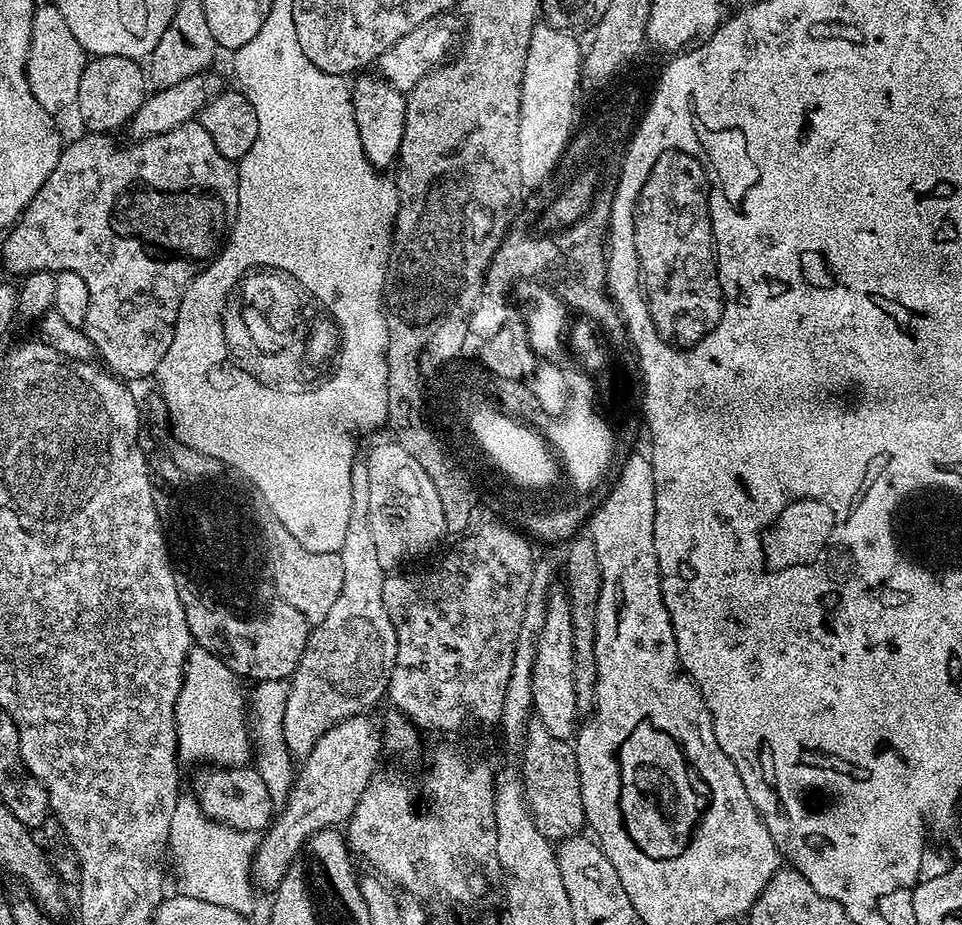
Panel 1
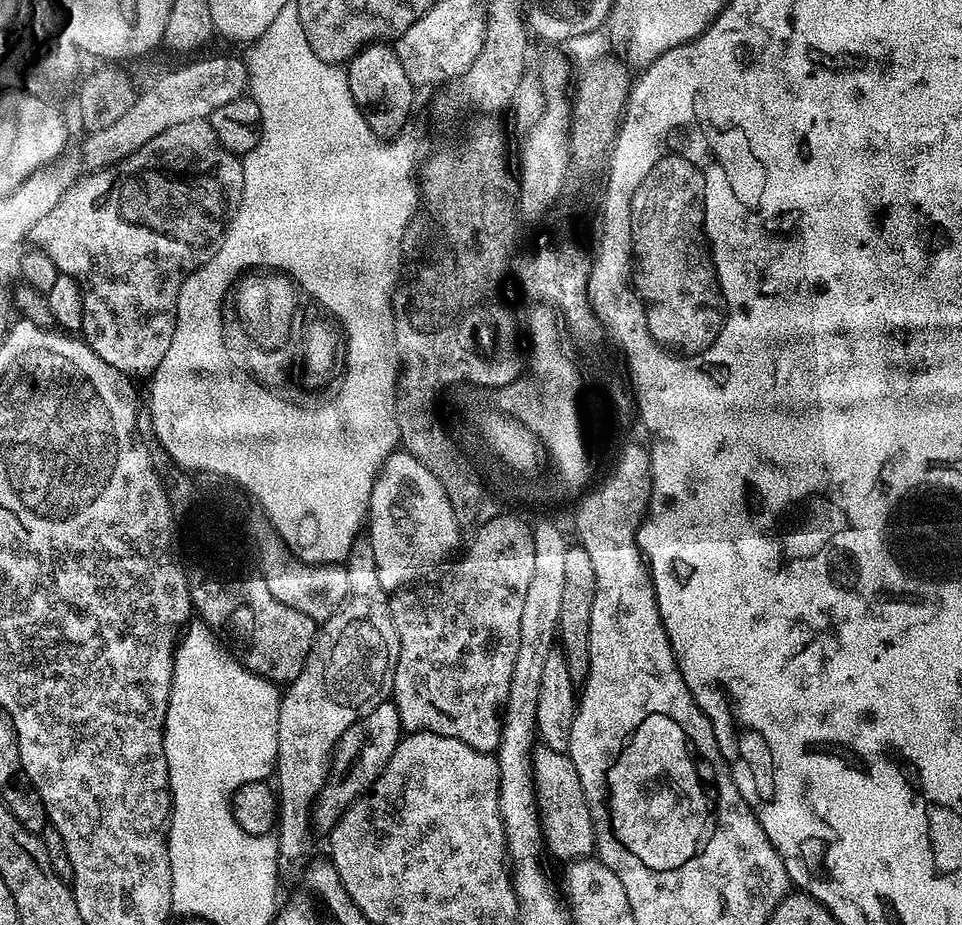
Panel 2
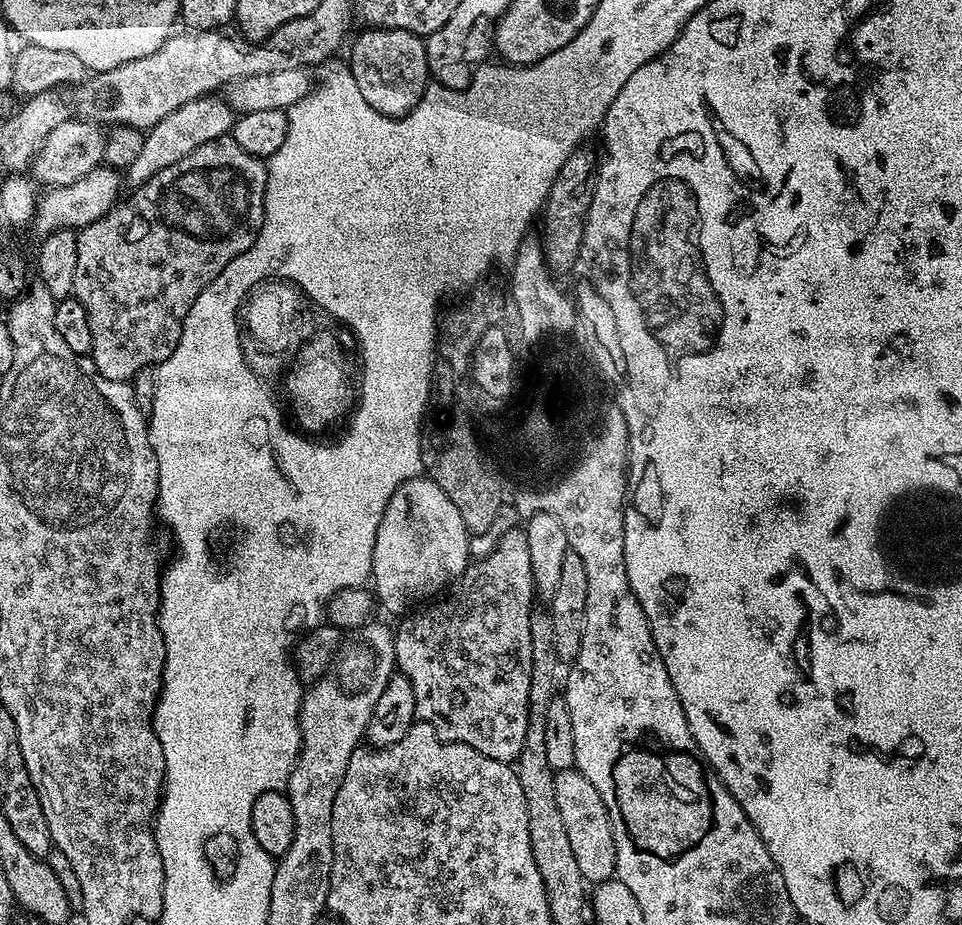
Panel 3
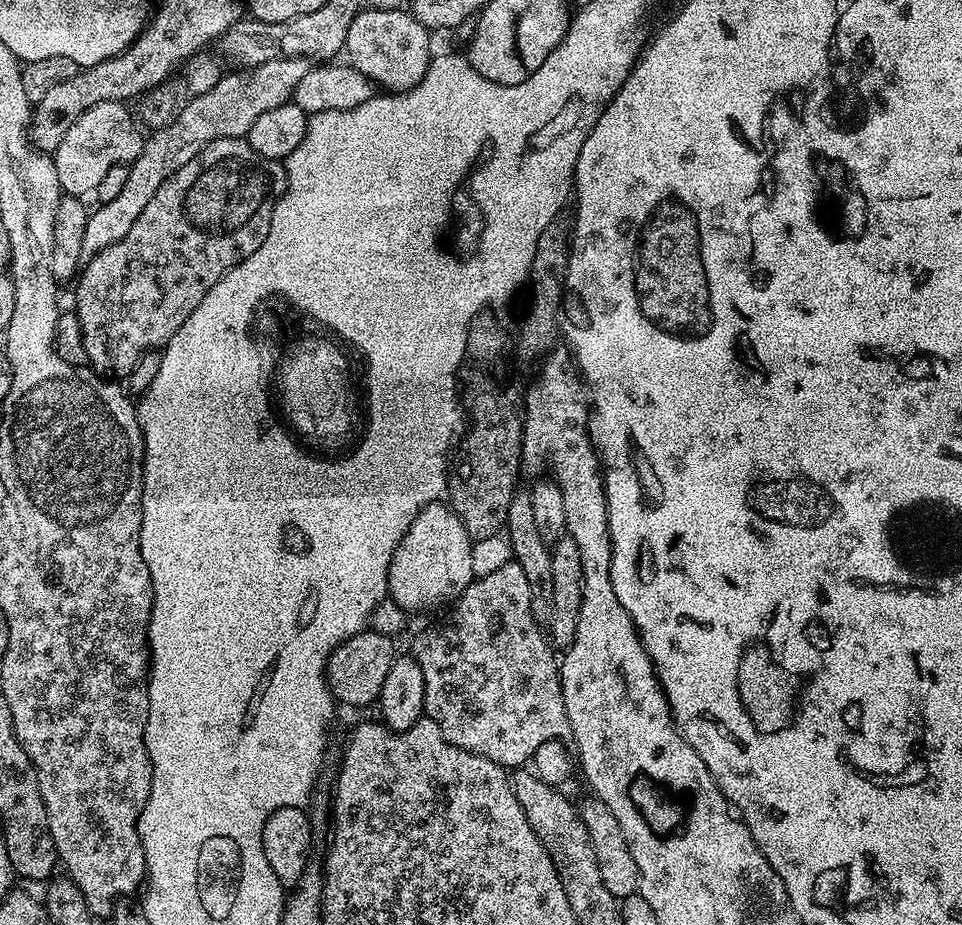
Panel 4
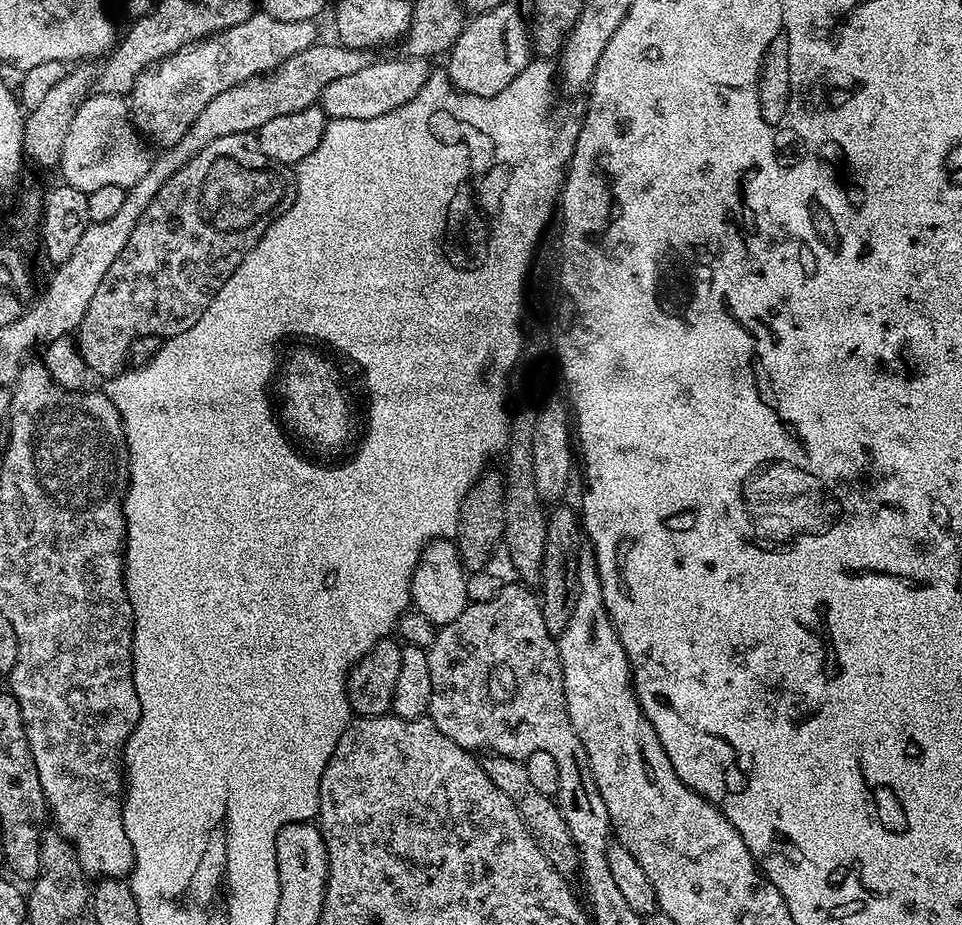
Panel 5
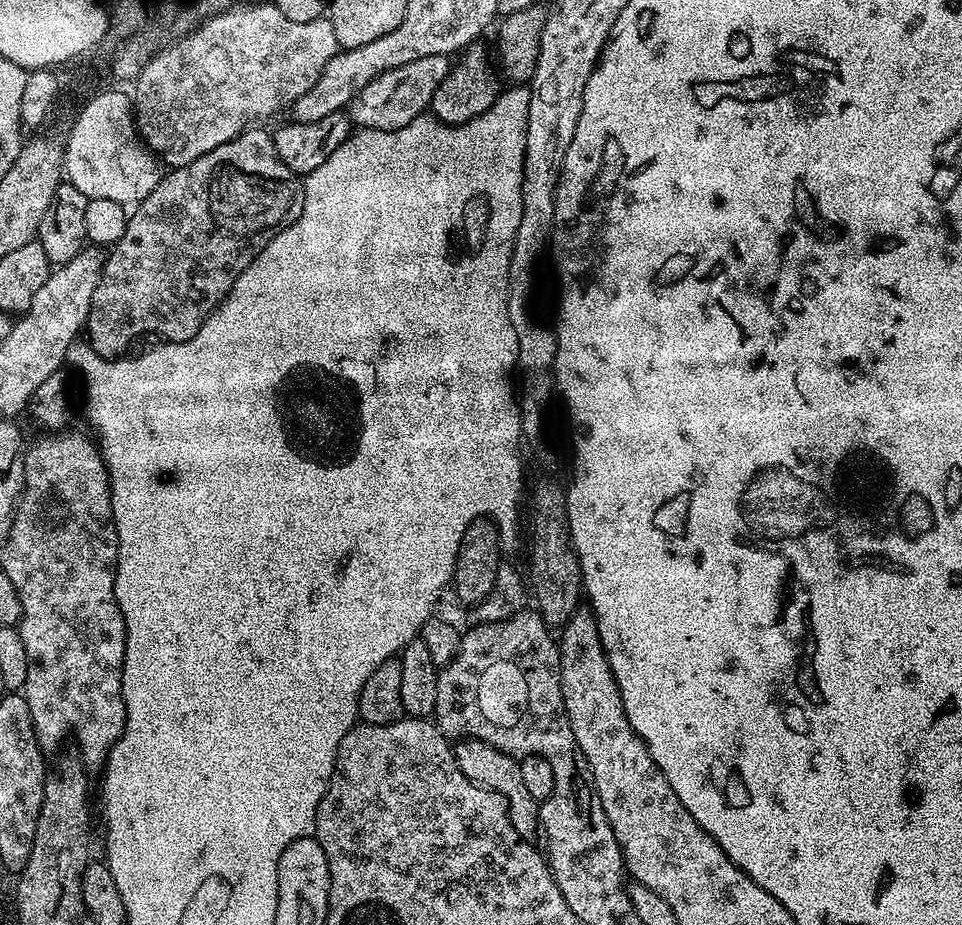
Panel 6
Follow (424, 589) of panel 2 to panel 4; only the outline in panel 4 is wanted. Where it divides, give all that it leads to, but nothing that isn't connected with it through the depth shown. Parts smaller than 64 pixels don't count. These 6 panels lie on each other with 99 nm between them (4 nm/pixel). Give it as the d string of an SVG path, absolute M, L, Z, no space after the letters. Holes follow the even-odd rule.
M511 562L486 574L473 579L472 585L460 595L455 601L452 613L445 618L441 624L432 624L424 628L416 636L410 648L411 655L415 656L418 666L422 666L422 678L426 678L426 690L424 691L424 716L427 719L438 722L438 730L454 746L458 746L467 752L478 754L490 762L500 765L505 770L516 770L521 767L520 760L531 761L534 750L542 746L542 742L551 740L571 741L572 731L570 730L570 718L566 718L566 706L562 698L562 686L560 685L560 665L557 653L554 651L545 629L537 624L534 615L530 612L530 585L526 582L525 571L522 566Z

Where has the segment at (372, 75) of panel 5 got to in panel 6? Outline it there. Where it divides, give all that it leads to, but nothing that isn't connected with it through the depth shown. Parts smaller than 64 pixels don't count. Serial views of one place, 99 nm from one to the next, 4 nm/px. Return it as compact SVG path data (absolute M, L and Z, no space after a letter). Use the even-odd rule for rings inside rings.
M431 56L418 58L414 62L406 62L406 66L398 66L394 70L386 70L378 74L372 82L362 86L362 90L348 103L346 115L353 125L374 130L398 130L414 118L425 115L431 105L434 90L446 78L450 67L449 57Z

